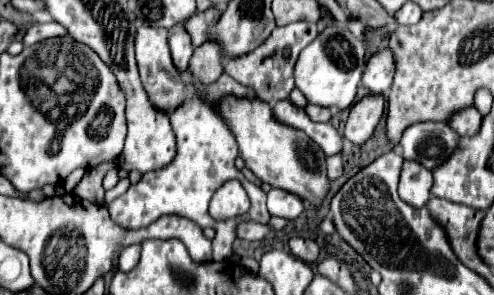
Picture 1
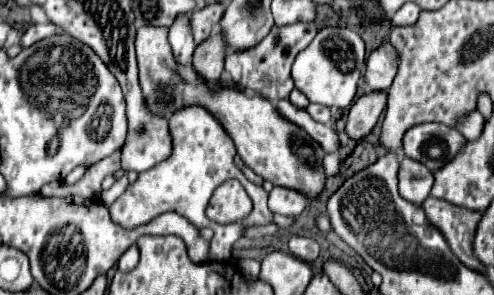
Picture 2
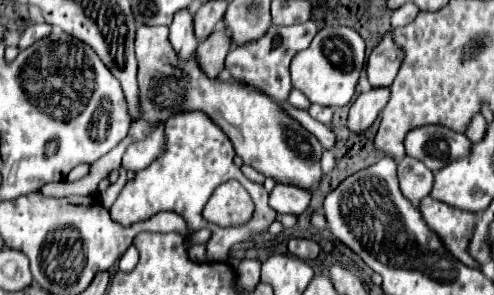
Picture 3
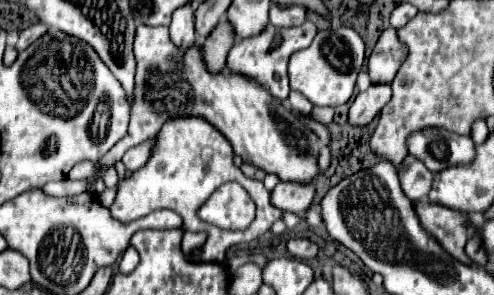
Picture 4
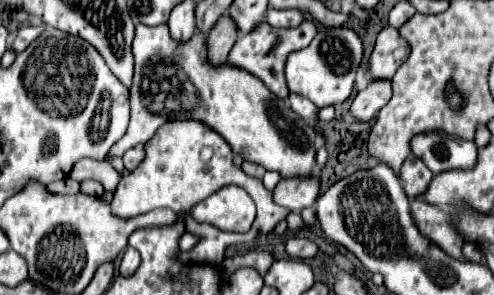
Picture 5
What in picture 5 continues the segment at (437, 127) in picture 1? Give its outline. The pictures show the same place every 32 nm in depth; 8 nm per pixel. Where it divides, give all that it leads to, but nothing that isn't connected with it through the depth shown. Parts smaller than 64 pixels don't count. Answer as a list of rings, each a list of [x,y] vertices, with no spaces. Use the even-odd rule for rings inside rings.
[[[422,132],[412,138],[412,154],[418,156],[434,174],[476,164],[478,148],[472,140],[460,140],[446,132]]]

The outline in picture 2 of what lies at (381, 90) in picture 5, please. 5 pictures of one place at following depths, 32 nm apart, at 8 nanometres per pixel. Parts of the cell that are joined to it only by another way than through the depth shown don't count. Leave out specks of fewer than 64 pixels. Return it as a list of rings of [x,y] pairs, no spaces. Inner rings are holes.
[[[368,92],[360,96],[354,106],[350,106],[346,134],[352,140],[364,140],[372,128],[376,126],[380,114],[386,108],[386,94],[384,92]]]

